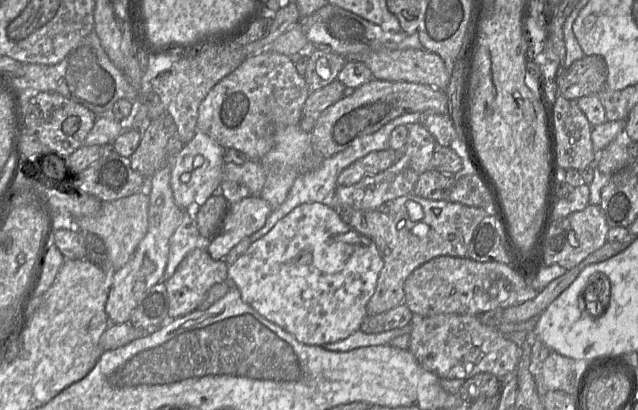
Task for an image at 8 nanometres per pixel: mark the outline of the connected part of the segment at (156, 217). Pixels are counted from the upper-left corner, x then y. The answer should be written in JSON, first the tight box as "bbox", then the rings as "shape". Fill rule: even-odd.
{"bbox":[105,166,185,324],"shape":[[[169,166],[161,168],[146,181],[150,184],[148,229],[131,259],[111,275],[105,312],[112,324],[128,323],[131,314],[145,294],[153,286],[163,281],[168,262],[170,239],[180,225],[185,213],[174,202],[170,187]]]}

